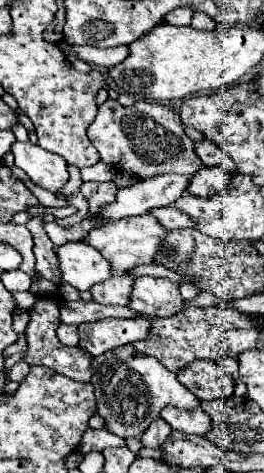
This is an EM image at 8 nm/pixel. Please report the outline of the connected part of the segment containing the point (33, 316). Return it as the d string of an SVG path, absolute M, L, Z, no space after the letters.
M38 296L34 308L30 310L30 324L26 328L26 338L28 338L28 352L24 356L22 362L26 362L28 366L36 366L36 364L42 364L42 366L48 366L52 368L54 372L58 374L64 374L72 380L78 380L78 382L90 382L90 362L92 362L92 356L88 356L86 350L82 348L72 348L68 350L66 346L60 346L58 338L56 338L56 328L60 326L60 322L56 322L58 318L58 312L60 312L60 302L54 298L54 296Z

